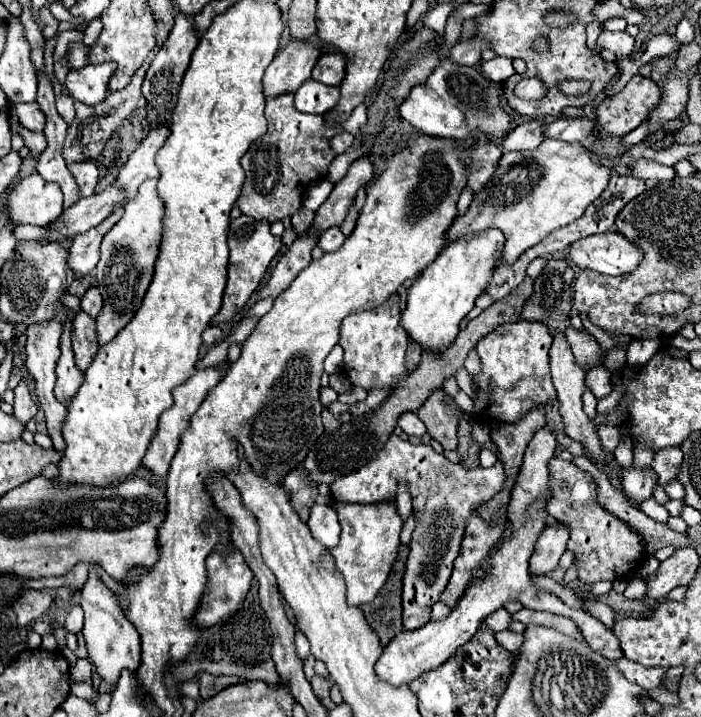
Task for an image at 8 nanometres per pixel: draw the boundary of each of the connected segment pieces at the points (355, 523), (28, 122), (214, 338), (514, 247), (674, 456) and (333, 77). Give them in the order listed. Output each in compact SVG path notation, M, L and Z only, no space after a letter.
M393 501L385 505L337 505L335 511L339 515L341 537L339 543L327 553L333 557L335 569L345 579L347 603L359 607L361 603L373 601L379 589L385 585L391 565L397 559L403 519L399 517Z
M17 103L13 111L19 115L19 121L29 131L43 131L45 127L45 115L41 113L37 103Z
M211 325L211 327L207 327L205 331L203 331L203 343L205 345L215 345L215 343L219 343L223 339L223 331L217 327L217 325Z
M543 141L533 151L505 153L497 163L491 181L487 181L473 197L467 213L463 217L459 215L447 229L447 243L495 227L505 235L505 247L499 263L513 265L523 251L541 243L551 231L579 219L587 205L605 191L609 177L611 171L595 161L589 149L581 143Z
M673 447L673 449L663 449L655 455L655 463L653 463L653 471L659 475L659 485L665 487L669 481L677 479L679 471L681 471L681 449Z
M323 53L313 69L313 79L325 85L339 85L345 77L345 55Z

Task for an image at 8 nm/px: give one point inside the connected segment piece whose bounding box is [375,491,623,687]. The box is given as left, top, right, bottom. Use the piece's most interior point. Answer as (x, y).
(411, 653)

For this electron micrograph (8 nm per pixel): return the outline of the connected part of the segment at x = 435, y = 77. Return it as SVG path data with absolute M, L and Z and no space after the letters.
M463 3L461 9L457 11L457 15L451 15L447 21L447 29L445 29L445 41L441 45L441 61L439 65L433 69L433 73L425 79L425 83L415 85L409 93L409 97L401 103L401 117L405 121L409 121L417 131L425 133L425 135L433 135L433 137L449 137L449 139L465 139L467 133L481 129L487 137L491 139L499 139L505 137L507 131L511 129L511 115L505 113L499 107L499 93L497 87L481 77L473 67L461 67L453 61L449 61L449 51L453 47L453 43L459 41L459 33L461 33L461 23L463 19L473 19L479 15L485 15L489 11L489 5L485 3Z

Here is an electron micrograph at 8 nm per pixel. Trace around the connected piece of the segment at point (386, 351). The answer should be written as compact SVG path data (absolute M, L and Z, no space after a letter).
M391 295L383 305L365 313L349 315L341 321L339 345L343 347L343 373L355 387L363 387L367 393L375 387L389 391L395 387L395 377L405 375L405 351L409 337L401 329L399 317L399 295Z

